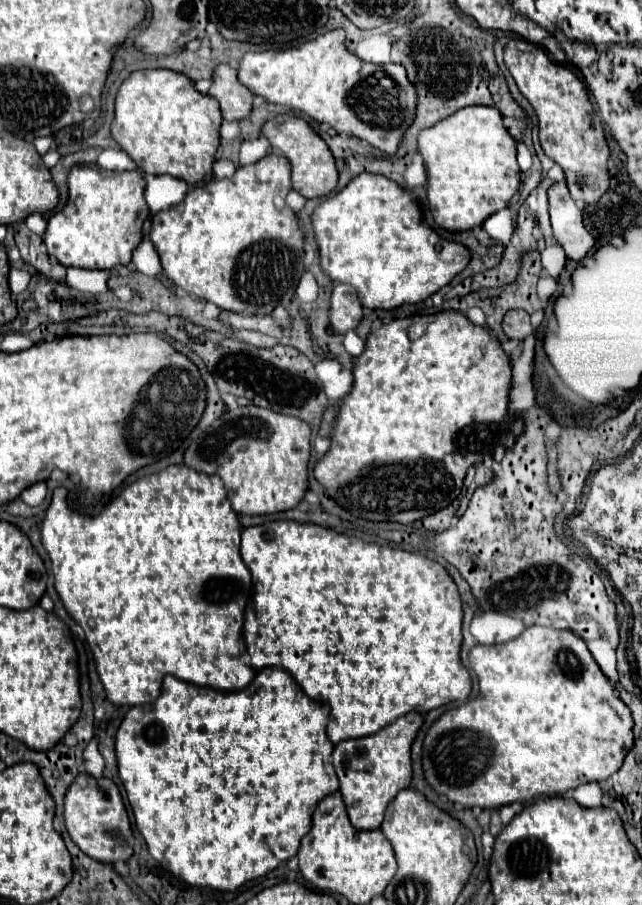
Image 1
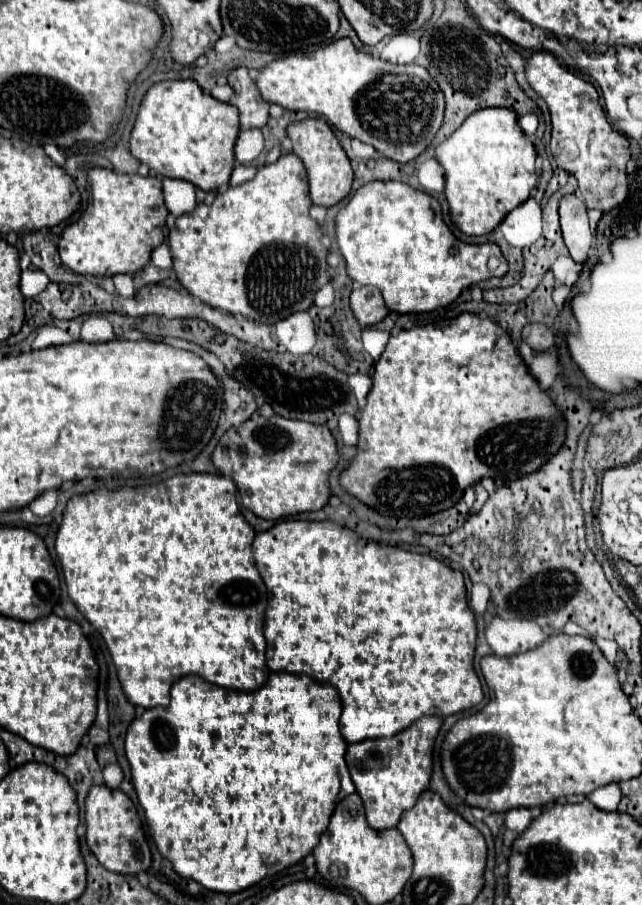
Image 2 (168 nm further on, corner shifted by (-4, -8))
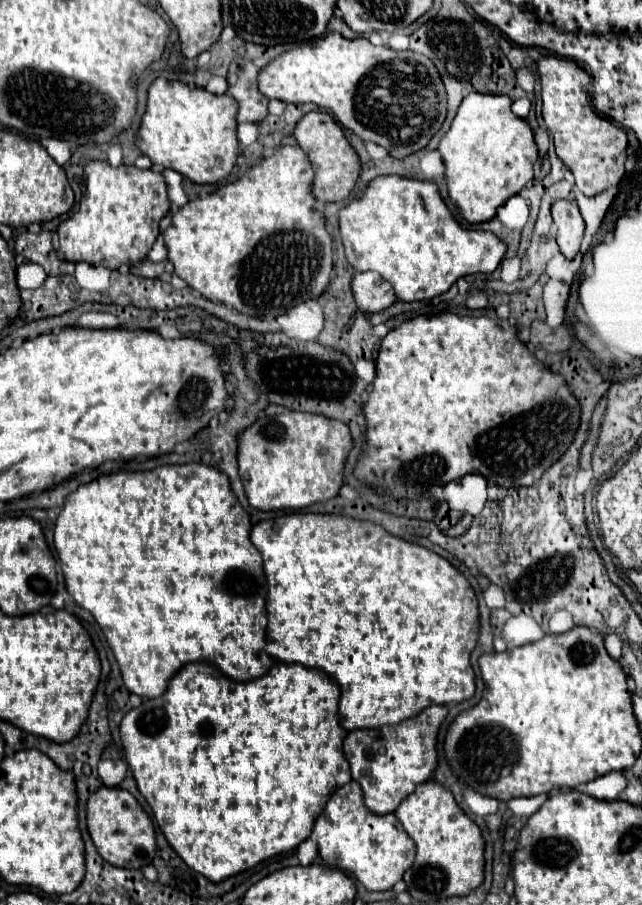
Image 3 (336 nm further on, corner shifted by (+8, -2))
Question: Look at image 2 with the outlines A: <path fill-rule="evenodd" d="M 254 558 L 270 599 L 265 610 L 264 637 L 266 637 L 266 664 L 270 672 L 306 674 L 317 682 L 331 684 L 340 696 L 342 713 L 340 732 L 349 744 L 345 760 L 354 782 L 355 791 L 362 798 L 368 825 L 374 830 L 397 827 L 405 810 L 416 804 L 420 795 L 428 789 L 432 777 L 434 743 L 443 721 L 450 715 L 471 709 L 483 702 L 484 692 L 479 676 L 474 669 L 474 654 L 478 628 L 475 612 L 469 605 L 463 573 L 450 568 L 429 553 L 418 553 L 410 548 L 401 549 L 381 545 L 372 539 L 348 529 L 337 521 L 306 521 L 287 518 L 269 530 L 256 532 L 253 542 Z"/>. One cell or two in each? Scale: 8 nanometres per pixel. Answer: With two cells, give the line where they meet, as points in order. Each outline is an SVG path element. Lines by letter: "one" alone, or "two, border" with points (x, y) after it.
A: two, border (444, 719), (437, 714), (425, 715), (390, 737), (366, 738), (349, 744)

